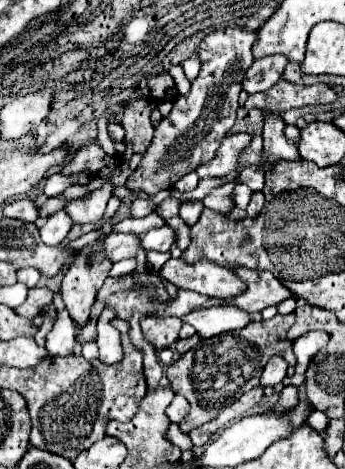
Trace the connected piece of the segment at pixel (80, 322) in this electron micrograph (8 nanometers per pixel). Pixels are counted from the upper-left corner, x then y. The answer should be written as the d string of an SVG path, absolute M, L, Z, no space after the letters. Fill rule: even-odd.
M124 198L122 204L120 204L120 208L118 208L118 212L116 212L112 218L104 220L104 224L100 226L100 230L98 230L98 232L100 232L98 240L92 242L92 244L86 244L84 248L80 248L80 250L72 256L70 266L68 266L66 274L64 274L64 280L62 280L62 298L64 298L66 310L70 312L70 318L72 318L74 324L80 326L80 328L88 322L88 318L90 318L90 308L92 308L92 304L94 304L94 300L96 300L96 294L98 294L98 290L102 288L102 284L104 284L104 280L106 280L106 276L108 276L108 272L110 272L110 268L112 268L112 260L104 254L104 238L112 232L112 228L114 228L118 222L130 218L130 214L126 214L126 210L128 210L126 204L128 204L128 200Z

